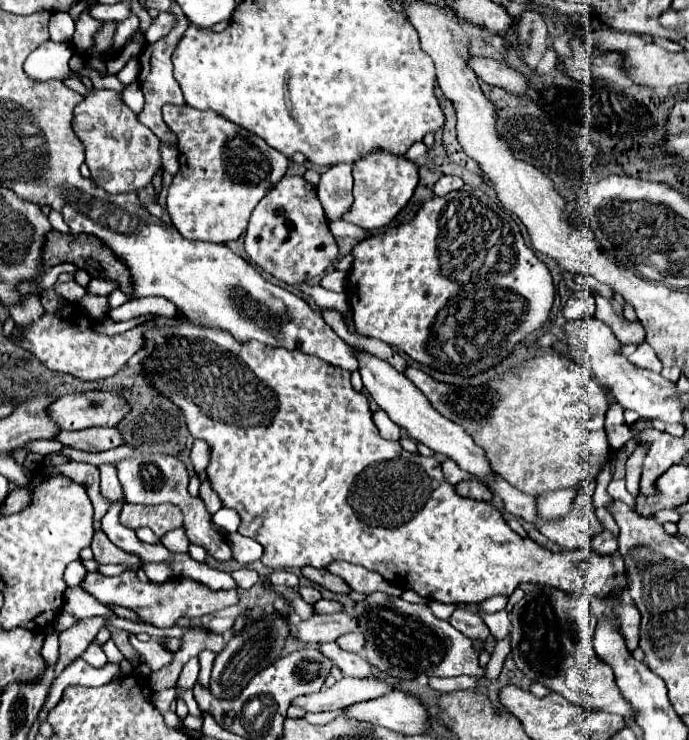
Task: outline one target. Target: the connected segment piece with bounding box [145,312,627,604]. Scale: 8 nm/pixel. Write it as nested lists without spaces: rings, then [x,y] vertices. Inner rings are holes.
[[[181,312],[177,318],[183,320],[179,326],[147,330],[145,350],[149,352],[149,358],[147,358],[145,370],[153,378],[153,384],[159,390],[159,394],[167,396],[169,400],[175,402],[175,406],[179,410],[183,410],[189,432],[195,438],[201,438],[211,446],[211,462],[207,466],[209,484],[217,492],[217,496],[221,498],[221,504],[225,508],[235,510],[241,516],[241,526],[237,532],[257,540],[263,546],[261,562],[265,566],[269,566],[269,568],[303,568],[303,566],[325,568],[333,560],[347,560],[351,564],[359,564],[359,566],[365,566],[367,570],[379,572],[387,582],[391,582],[393,586],[399,586],[401,590],[413,590],[427,600],[439,600],[445,604],[479,604],[479,602],[483,602],[491,596],[497,596],[497,594],[511,596],[513,590],[525,582],[541,584],[541,586],[553,586],[553,588],[563,590],[567,594],[583,592],[583,594],[591,594],[597,598],[607,598],[607,596],[613,596],[617,592],[627,590],[627,576],[623,574],[623,558],[619,558],[619,554],[617,556],[613,556],[613,554],[601,556],[593,550],[563,550],[559,554],[553,554],[547,548],[533,542],[531,538],[521,538],[517,532],[513,532],[507,526],[501,512],[497,508],[493,508],[489,502],[479,502],[479,500],[459,496],[455,492],[455,488],[443,478],[441,464],[435,458],[411,454],[411,452],[403,450],[399,442],[391,442],[391,440],[381,438],[379,432],[375,430],[371,410],[369,410],[369,402],[367,402],[363,392],[353,390],[353,386],[349,382],[351,374],[347,370],[343,370],[339,366],[331,366],[319,358],[307,356],[307,354],[297,352],[297,350],[293,352],[287,348],[271,348],[271,346],[263,346],[259,342],[239,344],[231,334],[227,334],[223,330],[193,326],[191,320],[187,316],[183,316]]]

